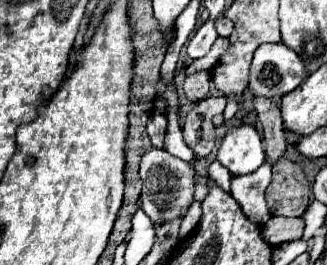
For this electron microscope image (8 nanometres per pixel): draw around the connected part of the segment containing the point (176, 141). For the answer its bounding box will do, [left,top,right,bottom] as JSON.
[163,126,193,162]

